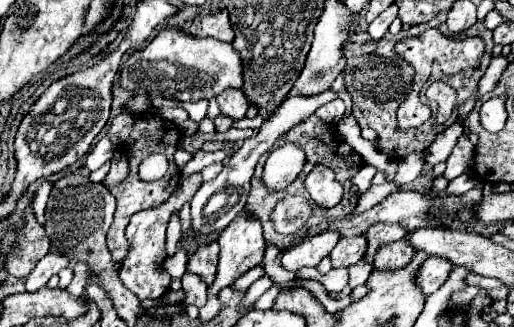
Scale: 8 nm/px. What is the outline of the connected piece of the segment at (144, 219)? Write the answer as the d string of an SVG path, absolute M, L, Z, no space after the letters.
M199 172L197 174L189 174L187 178L179 180L177 190L161 204L155 208L147 208L137 212L129 226L127 226L127 238L129 238L129 254L123 260L123 268L119 270L119 278L125 284L125 288L129 288L131 292L137 294L139 300L155 300L159 296L163 296L169 290L171 284L171 276L167 272L157 272L157 262L161 258L165 258L165 228L171 220L173 214L179 214L179 210L183 208L183 204L191 202L193 194L199 190L201 182L199 182Z

